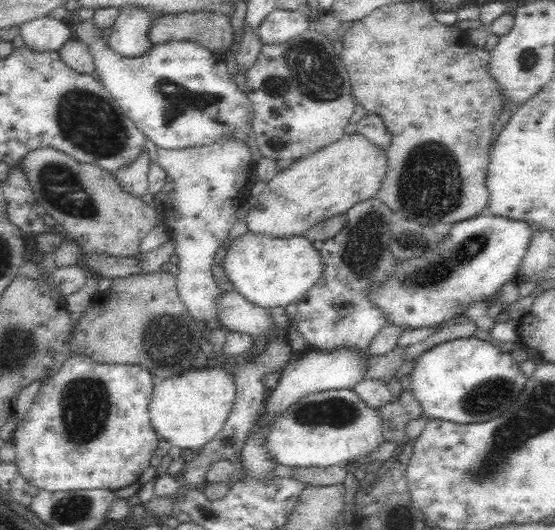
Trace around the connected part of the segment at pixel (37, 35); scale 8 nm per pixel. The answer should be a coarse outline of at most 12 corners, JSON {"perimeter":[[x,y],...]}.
{"perimeter":[[50,16],[19,26],[23,45],[57,51],[74,39],[69,21]]}

